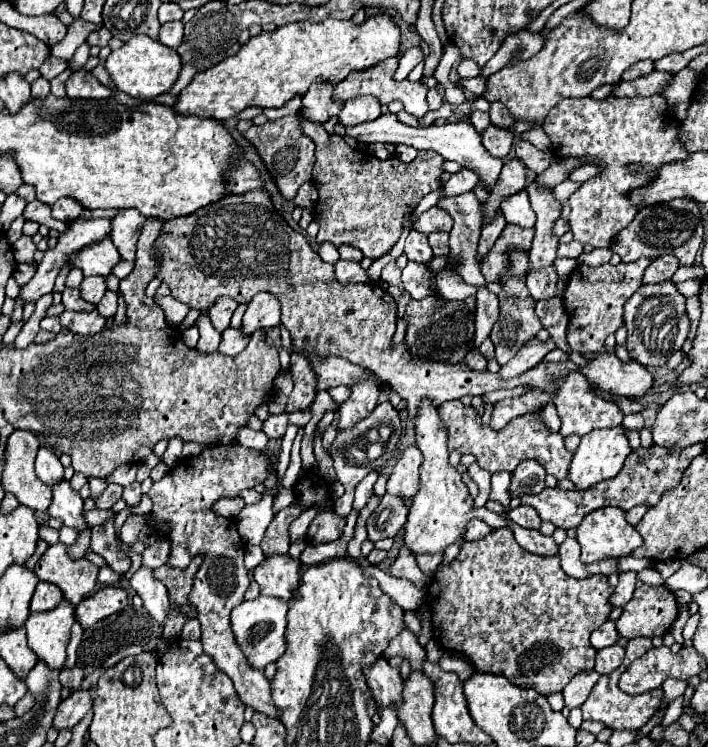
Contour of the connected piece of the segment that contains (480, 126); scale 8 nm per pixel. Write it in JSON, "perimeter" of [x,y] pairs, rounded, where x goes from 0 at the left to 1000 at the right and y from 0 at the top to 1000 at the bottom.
{"perimeter":[[[665,143],[664,147],[664,157],[665,157],[665,167],[679,178],[682,173],[688,173],[691,167],[694,167],[694,162],[691,162],[691,154],[688,154],[688,150],[679,150],[675,147],[669,147]]]}

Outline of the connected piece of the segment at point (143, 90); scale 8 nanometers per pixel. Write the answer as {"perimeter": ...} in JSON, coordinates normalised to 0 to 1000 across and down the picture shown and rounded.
{"perimeter":[[[191,47],[179,58],[174,58],[168,66],[157,68],[157,74],[148,79],[148,92],[160,108],[160,114],[179,124],[188,133],[196,135],[213,135],[227,124],[236,124],[242,114],[250,108],[250,100],[256,95],[256,79],[250,71],[230,58],[208,50],[208,47]]]}

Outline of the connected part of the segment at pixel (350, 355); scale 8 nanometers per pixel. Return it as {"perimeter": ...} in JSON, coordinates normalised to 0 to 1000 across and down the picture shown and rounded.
{"perimeter":[[[357,253],[355,258],[346,258],[346,261],[321,261],[304,272],[295,272],[295,274],[278,280],[275,285],[270,285],[264,290],[253,290],[253,293],[242,293],[242,296],[230,299],[225,323],[219,323],[219,341],[222,341],[219,349],[225,355],[225,363],[219,371],[242,384],[242,398],[247,398],[250,403],[256,403],[273,414],[292,416],[309,398],[326,398],[335,406],[352,406],[363,390],[380,390],[397,403],[400,438],[411,446],[411,454],[414,454],[414,470],[411,470],[411,483],[408,483],[408,502],[414,507],[414,523],[405,537],[405,553],[428,550],[445,537],[448,499],[442,497],[442,486],[439,486],[436,475],[448,475],[453,481],[456,478],[484,478],[496,486],[518,489],[518,494],[530,497],[535,502],[535,507],[541,507],[544,515],[549,515],[569,534],[575,534],[575,550],[578,550],[581,566],[586,566],[586,553],[592,553],[592,537],[597,537],[597,534],[609,534],[609,539],[617,545],[617,542],[637,537],[637,534],[651,534],[657,529],[671,531],[671,529],[699,523],[708,518],[722,521],[722,518],[733,518],[733,515],[736,518],[753,515],[753,518],[767,518],[770,523],[781,523],[784,515],[778,513],[778,507],[787,502],[798,502],[809,494],[818,494],[840,518],[860,523],[860,526],[883,529],[891,534],[905,534],[925,518],[922,502],[908,489],[903,489],[900,483],[877,486],[869,473],[849,473],[840,481],[835,481],[829,486],[829,491],[818,491],[809,483],[798,483],[798,486],[767,483],[758,491],[739,499],[736,505],[727,505],[719,510],[710,510],[710,507],[705,507],[705,502],[696,502],[691,497],[671,499],[657,486],[634,489],[634,486],[609,486],[609,483],[597,483],[597,481],[581,481],[575,475],[572,462],[549,465],[555,446],[558,446],[558,432],[561,432],[558,400],[549,398],[549,392],[544,387],[538,387],[535,382],[524,382],[524,379],[484,382],[484,379],[479,379],[470,368],[470,355],[453,349],[451,341],[434,325],[434,320],[403,299],[397,285],[386,277],[383,261],[371,253]]]}

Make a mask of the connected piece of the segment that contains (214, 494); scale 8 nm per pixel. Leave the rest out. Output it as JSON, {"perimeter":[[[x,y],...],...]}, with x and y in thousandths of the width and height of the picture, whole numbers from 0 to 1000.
{"perimeter":[[[306,596],[304,601],[284,606],[281,612],[261,614],[250,620],[236,636],[216,647],[210,665],[216,671],[213,689],[222,697],[222,705],[239,703],[236,722],[242,727],[242,740],[236,754],[250,762],[264,762],[267,751],[275,743],[287,743],[287,756],[275,767],[273,788],[267,794],[270,813],[278,821],[284,834],[284,861],[287,871],[301,882],[301,888],[315,898],[332,917],[335,930],[352,946],[380,960],[391,960],[388,944],[383,938],[383,917],[374,909],[371,898],[357,896],[338,863],[329,855],[323,821],[332,810],[343,805],[343,794],[352,786],[352,764],[343,756],[346,735],[340,716],[335,714],[335,703],[329,695],[318,695],[304,689],[301,676],[315,665],[338,665],[343,655],[357,652],[363,644],[374,644],[377,639],[380,612],[371,604],[349,601],[340,596]]]}

